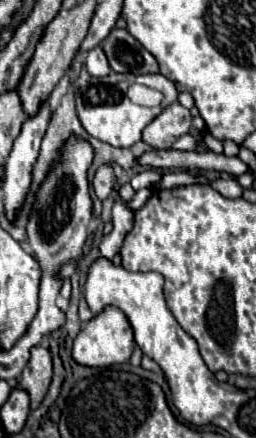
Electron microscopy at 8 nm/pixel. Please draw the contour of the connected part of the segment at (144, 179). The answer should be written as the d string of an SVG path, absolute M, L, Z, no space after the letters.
M144 170L144 172L138 172L132 178L132 188L134 190L140 190L140 188L156 190L156 186L158 186L160 180L162 180L162 174L160 172L156 172L156 170Z

